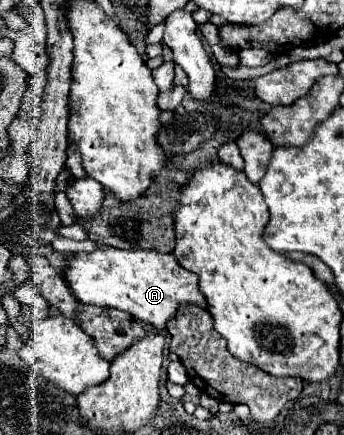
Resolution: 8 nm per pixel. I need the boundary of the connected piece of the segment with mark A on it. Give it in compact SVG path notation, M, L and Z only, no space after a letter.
M101 246L89 254L75 254L69 260L69 268L63 276L79 302L129 312L135 320L151 324L159 330L167 330L167 322L173 320L173 316L177 316L179 308L185 304L207 308L205 296L201 296L201 290L197 288L197 276L193 276L189 270L183 270L173 254Z

